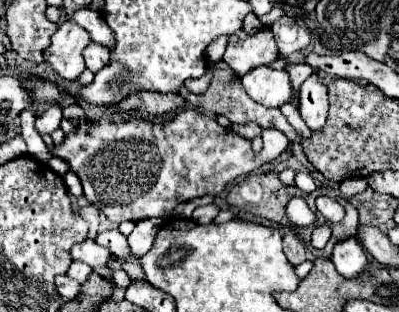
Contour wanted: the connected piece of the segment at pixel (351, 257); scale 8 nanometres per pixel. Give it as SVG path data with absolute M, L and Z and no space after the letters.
M357 239L339 241L333 247L331 261L333 261L335 269L347 279L357 277L359 273L363 273L367 269L367 255L365 255L365 249L359 245Z

